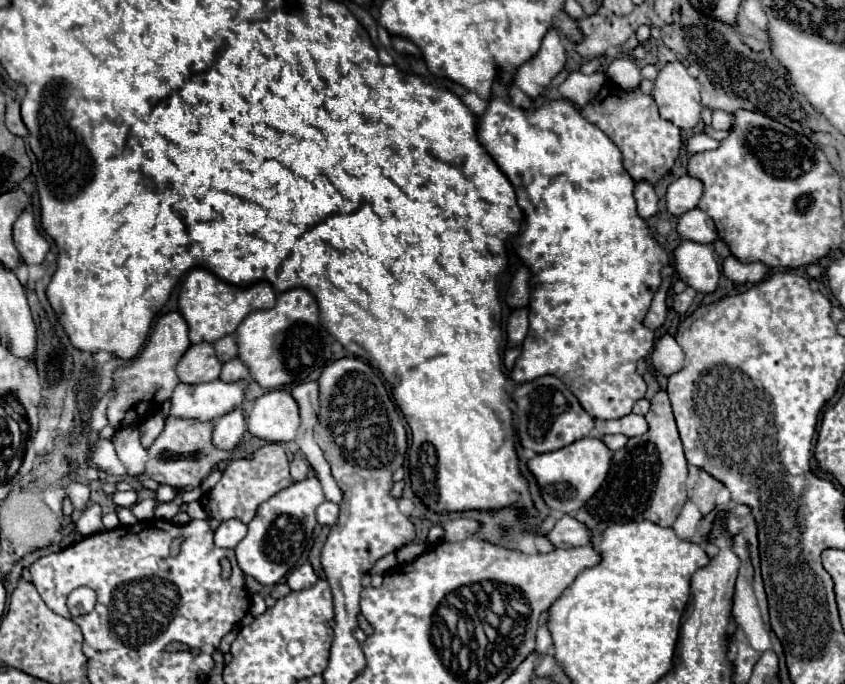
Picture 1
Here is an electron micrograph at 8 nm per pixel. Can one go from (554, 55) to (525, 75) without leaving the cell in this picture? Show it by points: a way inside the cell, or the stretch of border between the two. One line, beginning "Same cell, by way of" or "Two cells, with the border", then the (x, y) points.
Same cell, by way of (546, 76)

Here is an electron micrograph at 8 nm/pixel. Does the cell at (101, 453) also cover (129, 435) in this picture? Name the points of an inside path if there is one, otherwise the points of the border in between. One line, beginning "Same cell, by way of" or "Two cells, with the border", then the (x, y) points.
Two cells, with the border (111, 440), (114, 443), (114, 448), (116, 454), (118, 455), (118, 458), (122, 461), (123, 467), (126, 467), (126, 477)

